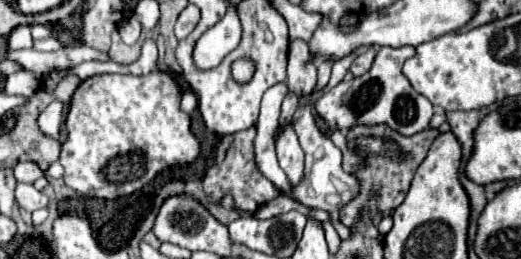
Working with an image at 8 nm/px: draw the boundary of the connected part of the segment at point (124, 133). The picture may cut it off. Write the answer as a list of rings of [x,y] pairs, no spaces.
[[[156,69],[146,75],[94,75],[78,85],[70,99],[66,117],[68,139],[62,143],[58,161],[64,167],[64,183],[86,197],[118,199],[140,191],[162,171],[190,165],[200,153],[200,143],[192,133],[190,115],[180,109],[182,91],[168,71]]]

